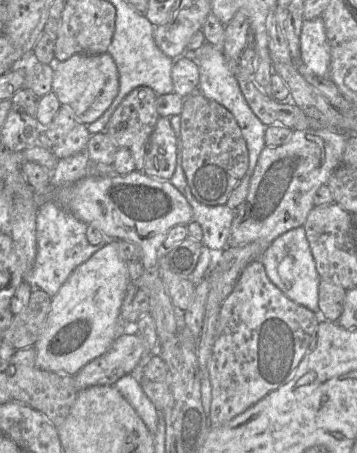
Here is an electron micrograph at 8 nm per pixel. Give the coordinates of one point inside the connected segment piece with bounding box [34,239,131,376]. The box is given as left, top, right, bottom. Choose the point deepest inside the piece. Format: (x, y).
(81, 324)

